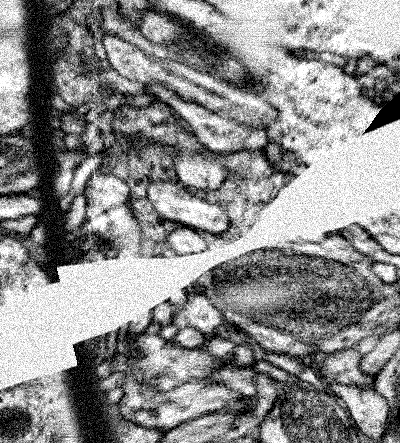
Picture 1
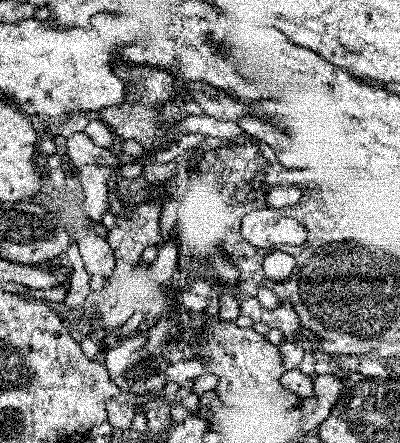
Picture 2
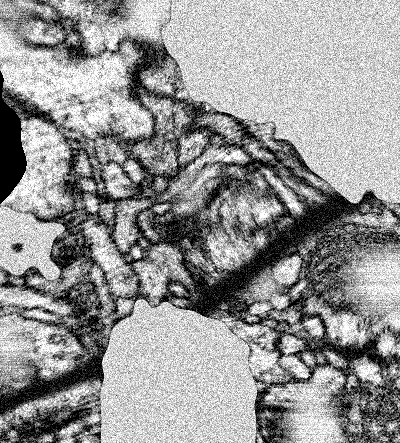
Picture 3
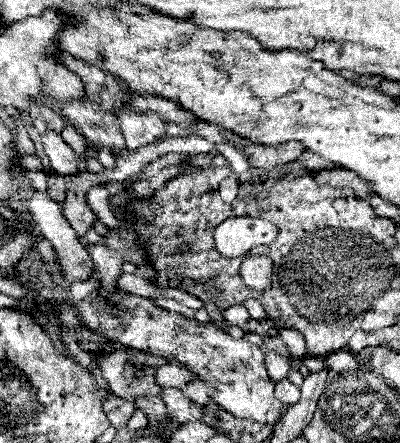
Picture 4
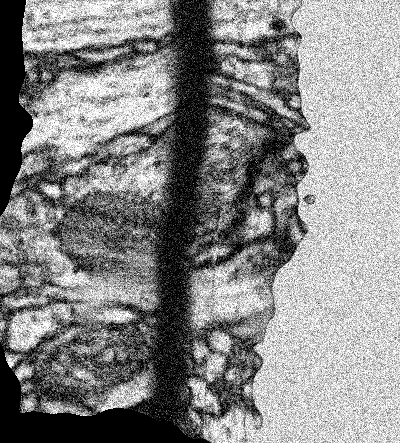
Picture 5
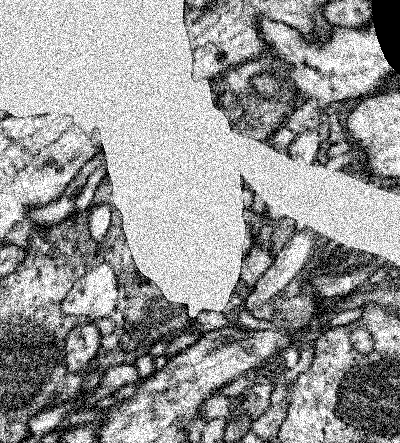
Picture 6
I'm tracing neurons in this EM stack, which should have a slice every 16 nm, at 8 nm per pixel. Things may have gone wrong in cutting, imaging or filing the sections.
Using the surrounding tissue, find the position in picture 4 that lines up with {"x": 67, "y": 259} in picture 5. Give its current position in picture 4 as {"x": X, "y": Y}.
{"x": 382, "y": 299}

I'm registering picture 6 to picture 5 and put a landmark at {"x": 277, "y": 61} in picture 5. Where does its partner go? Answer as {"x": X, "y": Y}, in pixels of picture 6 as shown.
{"x": 224, "y": 105}

